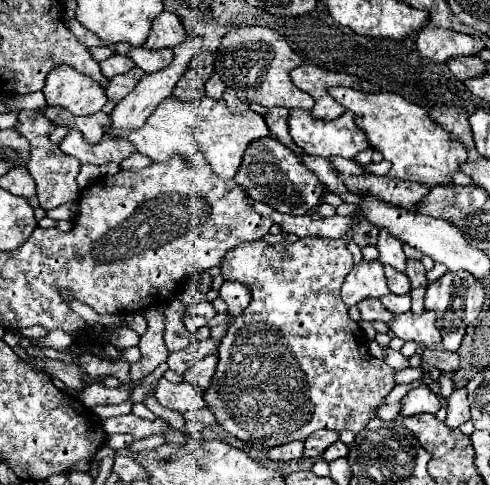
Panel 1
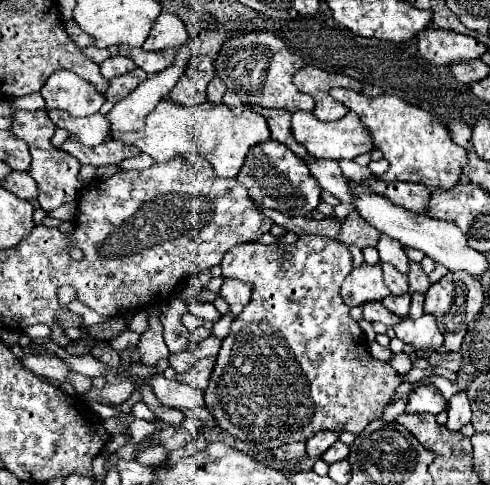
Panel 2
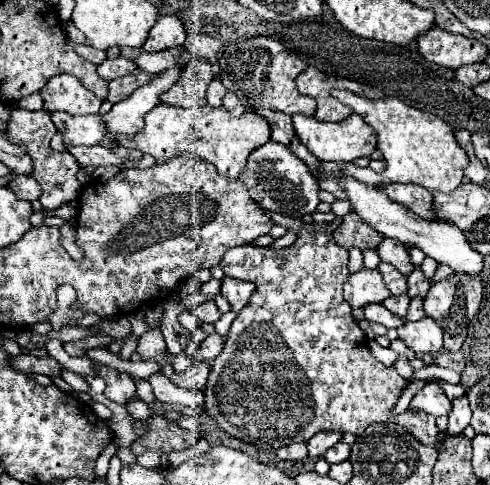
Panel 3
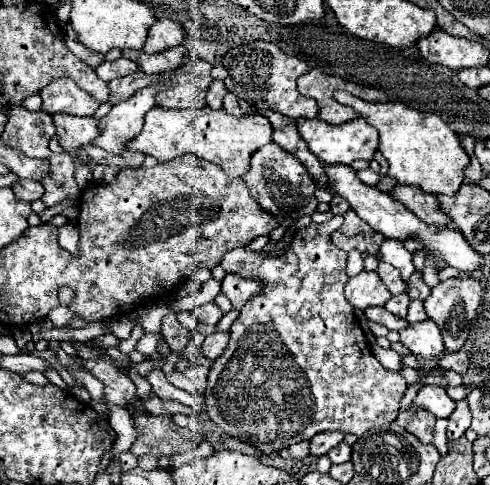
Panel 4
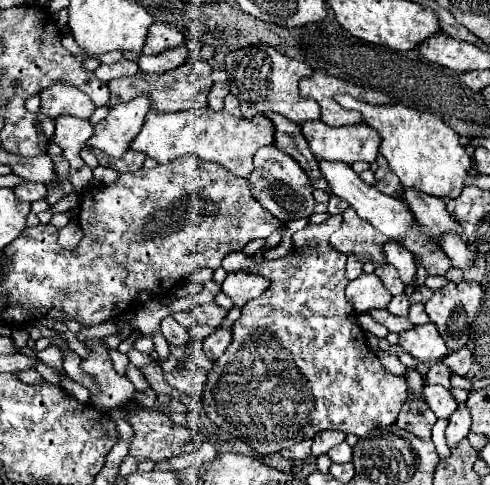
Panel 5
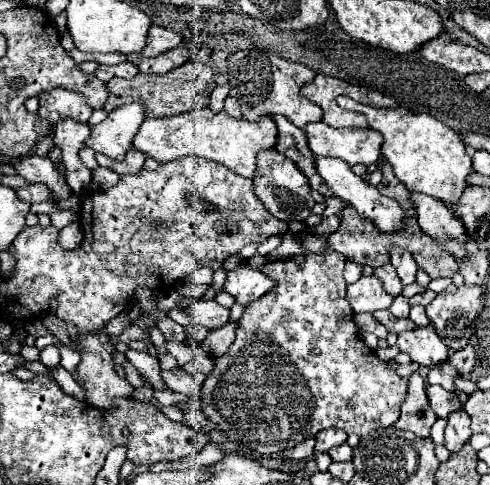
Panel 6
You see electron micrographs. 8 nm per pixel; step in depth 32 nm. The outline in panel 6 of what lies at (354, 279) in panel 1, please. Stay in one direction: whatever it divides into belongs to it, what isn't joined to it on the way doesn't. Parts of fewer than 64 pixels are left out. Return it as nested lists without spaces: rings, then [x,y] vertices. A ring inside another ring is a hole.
[[[362,276],[360,280],[348,284],[346,300],[352,304],[352,310],[356,314],[360,312],[374,312],[374,310],[384,310],[388,304],[392,304],[392,296],[384,292],[384,286],[380,280],[372,276]]]

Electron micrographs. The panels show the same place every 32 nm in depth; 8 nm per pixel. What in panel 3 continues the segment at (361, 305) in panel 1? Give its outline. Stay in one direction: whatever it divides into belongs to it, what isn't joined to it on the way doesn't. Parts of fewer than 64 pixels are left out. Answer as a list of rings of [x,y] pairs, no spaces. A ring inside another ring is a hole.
[[[368,304],[368,306],[364,306],[364,316],[366,316],[366,320],[380,322],[386,328],[398,328],[400,324],[404,324],[402,318],[394,316],[392,312],[388,312],[382,304]]]

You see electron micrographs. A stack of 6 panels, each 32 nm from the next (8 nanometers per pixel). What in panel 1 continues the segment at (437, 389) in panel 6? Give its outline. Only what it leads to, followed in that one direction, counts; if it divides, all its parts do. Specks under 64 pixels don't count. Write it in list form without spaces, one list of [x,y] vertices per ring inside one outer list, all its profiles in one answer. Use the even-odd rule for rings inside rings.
[[[420,384],[420,386],[412,388],[412,390],[400,400],[400,406],[402,406],[400,416],[406,418],[406,416],[414,416],[414,414],[424,414],[424,412],[436,414],[438,408],[440,408],[440,402],[438,402],[438,398],[430,392],[428,386]]]

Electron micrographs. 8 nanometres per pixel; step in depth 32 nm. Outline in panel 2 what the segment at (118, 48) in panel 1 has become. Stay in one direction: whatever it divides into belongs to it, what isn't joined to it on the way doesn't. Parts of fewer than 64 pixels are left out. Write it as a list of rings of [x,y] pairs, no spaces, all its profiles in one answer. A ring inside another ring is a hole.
[[[118,46],[118,52],[130,60],[136,62],[136,66],[140,66],[144,72],[160,72],[164,68],[168,68],[176,56],[176,52],[172,48],[164,48],[158,52],[148,52],[144,48],[132,48],[132,46]]]

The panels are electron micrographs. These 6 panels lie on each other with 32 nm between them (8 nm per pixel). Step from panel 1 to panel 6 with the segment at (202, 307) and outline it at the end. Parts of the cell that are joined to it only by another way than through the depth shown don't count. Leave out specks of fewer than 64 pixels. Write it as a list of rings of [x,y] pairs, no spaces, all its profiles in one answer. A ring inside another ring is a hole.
[[[210,300],[210,302],[194,302],[188,308],[188,316],[190,316],[190,320],[194,324],[216,330],[216,328],[222,328],[228,322],[230,310],[216,304],[214,300]]]

